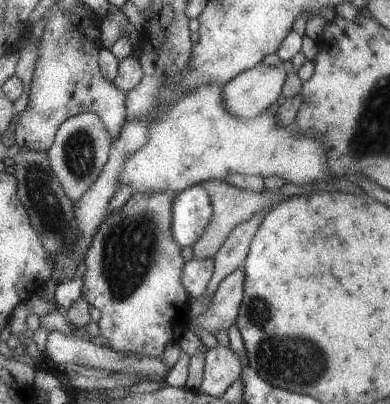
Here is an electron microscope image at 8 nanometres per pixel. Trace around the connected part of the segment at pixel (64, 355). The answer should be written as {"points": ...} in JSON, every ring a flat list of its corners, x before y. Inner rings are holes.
{"points":[[49,331,47,333,47,341,45,341,45,347,43,348,45,354,49,357,53,363,58,365,77,364,79,366,98,368,106,371,119,371,120,373,139,373,139,375,159,375,161,378,165,377,168,373,168,367,163,365,163,361,160,358,153,357,141,357,141,355,124,354,123,352,117,352,111,350,109,347,101,347,93,345,85,338,76,338,75,336,63,335,59,331]]}

